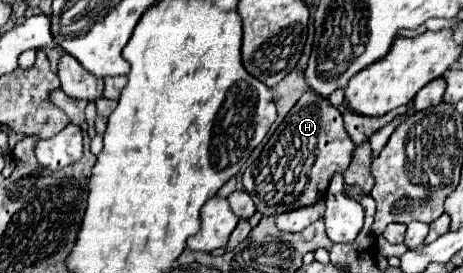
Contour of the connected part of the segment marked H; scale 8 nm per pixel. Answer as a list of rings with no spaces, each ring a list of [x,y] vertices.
[[[306,90],[284,122],[270,136],[262,154],[252,162],[244,176],[244,190],[252,196],[262,216],[288,212],[300,206],[314,204],[328,190],[334,172],[344,172],[352,160],[354,142],[350,140],[342,114],[324,96],[314,96]]]

